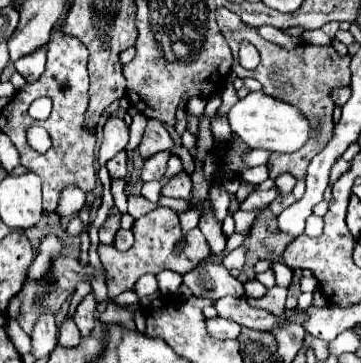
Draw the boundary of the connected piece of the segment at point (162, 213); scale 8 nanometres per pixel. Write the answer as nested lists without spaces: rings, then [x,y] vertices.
[[[156,208],[148,216],[138,218],[132,226],[132,232],[136,236],[136,242],[126,252],[112,252],[112,246],[100,246],[98,248],[102,266],[108,272],[106,286],[108,286],[108,298],[110,300],[116,298],[118,294],[126,292],[126,290],[134,290],[134,284],[138,282],[138,278],[148,274],[148,272],[158,274],[162,270],[174,270],[174,272],[184,274],[184,272],[190,272],[192,268],[196,268],[200,260],[210,256],[210,246],[208,246],[204,234],[198,230],[190,230],[186,234],[186,242],[188,242],[186,252],[182,252],[180,256],[174,256],[172,250],[174,250],[176,242],[182,238],[182,230],[180,230],[180,222],[178,222],[176,212],[170,208]]]

